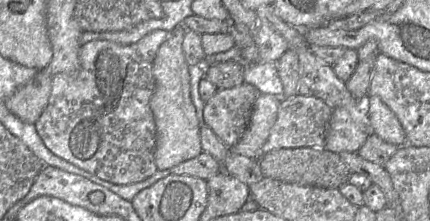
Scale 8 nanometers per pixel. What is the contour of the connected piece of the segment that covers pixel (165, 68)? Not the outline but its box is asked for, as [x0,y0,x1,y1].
[150,24,203,170]

